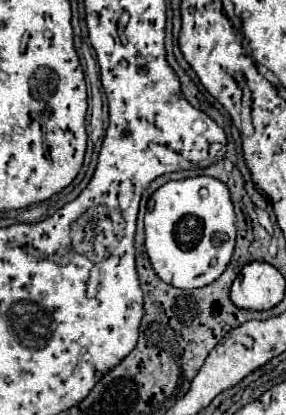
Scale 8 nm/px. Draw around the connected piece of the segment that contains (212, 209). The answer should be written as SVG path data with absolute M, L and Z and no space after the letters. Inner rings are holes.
M192 176L170 180L152 194L152 208L144 218L146 252L156 274L176 288L192 290L212 284L224 272L234 252L236 214L228 186L212 176ZM206 186L208 198L200 198L198 190Z

